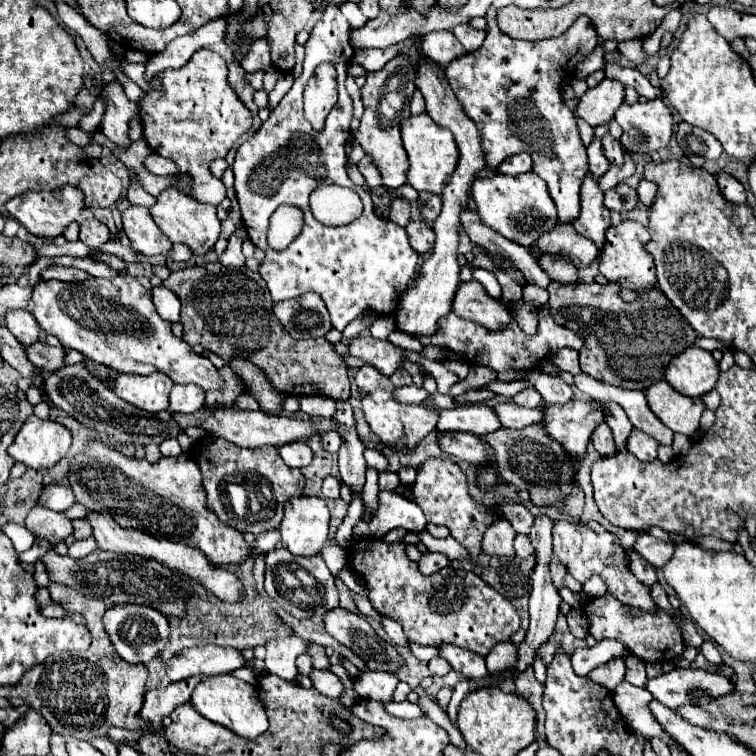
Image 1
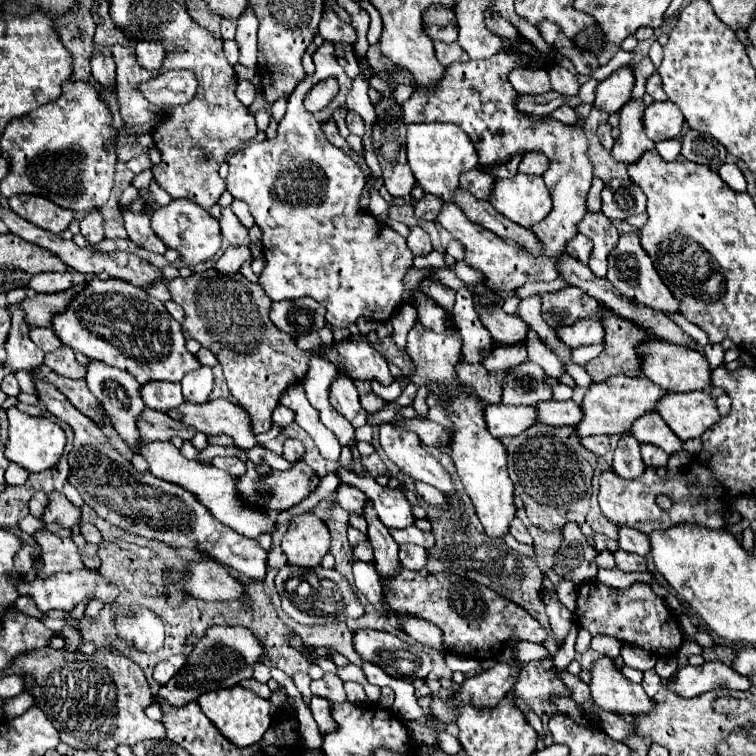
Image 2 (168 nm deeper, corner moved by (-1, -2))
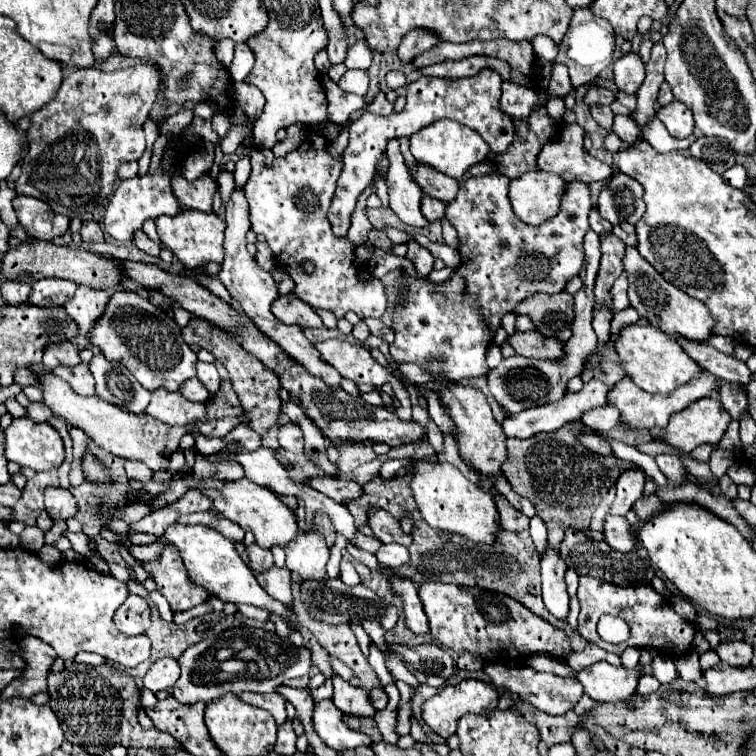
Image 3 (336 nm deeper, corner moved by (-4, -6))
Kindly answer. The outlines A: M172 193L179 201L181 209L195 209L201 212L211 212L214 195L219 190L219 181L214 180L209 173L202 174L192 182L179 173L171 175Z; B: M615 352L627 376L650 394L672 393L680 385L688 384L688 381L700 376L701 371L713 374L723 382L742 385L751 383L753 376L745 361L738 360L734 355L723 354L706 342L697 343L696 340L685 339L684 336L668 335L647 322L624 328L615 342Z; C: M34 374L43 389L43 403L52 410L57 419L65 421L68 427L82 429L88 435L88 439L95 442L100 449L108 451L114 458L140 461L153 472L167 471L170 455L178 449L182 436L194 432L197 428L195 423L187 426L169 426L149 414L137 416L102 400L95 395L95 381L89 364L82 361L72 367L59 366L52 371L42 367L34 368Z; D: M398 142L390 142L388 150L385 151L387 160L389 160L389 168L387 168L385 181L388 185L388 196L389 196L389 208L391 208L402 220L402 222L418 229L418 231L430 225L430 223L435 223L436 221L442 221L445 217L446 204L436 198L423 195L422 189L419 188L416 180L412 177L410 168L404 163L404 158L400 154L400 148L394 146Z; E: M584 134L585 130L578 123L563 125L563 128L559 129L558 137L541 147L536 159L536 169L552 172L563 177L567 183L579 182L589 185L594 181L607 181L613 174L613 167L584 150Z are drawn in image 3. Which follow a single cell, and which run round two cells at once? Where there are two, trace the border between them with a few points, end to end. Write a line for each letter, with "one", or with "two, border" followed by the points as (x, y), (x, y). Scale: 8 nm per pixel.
A: one
B: two, border (673, 335), (677, 344), (703, 370)
C: two, border (51, 371), (81, 395), (94, 395)
D: two, border (423, 195), (420, 200), (420, 211), (430, 222)
E: one

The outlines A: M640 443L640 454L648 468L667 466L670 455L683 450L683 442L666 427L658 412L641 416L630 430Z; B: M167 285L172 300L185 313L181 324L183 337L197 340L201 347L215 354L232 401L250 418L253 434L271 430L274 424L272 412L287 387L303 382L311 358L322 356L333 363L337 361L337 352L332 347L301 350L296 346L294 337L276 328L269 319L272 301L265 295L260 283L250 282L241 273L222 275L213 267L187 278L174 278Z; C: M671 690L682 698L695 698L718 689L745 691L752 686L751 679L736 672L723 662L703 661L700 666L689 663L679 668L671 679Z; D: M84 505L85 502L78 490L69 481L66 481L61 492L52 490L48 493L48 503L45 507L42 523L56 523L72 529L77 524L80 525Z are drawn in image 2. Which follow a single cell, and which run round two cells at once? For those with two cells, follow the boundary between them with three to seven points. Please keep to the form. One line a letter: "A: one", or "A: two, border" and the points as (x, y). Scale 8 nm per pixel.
A: two, border (640, 444), (650, 443), (670, 454)
B: one
C: one
D: two, border (62, 491), (71, 501), (81, 509)

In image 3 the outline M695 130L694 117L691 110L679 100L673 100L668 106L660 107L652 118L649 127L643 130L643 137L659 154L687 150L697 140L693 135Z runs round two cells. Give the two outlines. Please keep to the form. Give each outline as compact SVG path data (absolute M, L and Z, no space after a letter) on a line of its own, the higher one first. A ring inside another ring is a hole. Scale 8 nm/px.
M676 99L668 106L660 107L656 111L655 117L660 120L660 123L673 138L688 138L688 136L693 135L693 130L695 130L691 110Z
M653 117L649 127L643 130L643 137L659 154L687 150L697 140L694 135L684 139L673 138L656 117Z

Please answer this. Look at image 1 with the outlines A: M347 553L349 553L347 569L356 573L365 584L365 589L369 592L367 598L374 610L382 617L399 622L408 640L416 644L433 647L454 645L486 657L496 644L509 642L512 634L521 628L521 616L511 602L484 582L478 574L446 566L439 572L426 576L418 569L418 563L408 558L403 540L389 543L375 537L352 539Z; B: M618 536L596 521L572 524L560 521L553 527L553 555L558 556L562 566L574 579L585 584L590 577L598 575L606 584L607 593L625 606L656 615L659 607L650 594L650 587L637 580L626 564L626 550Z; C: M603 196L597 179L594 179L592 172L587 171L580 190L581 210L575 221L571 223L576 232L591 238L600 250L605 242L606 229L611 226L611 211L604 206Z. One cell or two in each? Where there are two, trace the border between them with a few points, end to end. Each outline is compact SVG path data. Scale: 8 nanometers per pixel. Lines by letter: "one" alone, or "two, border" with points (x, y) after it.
A: one
B: one
C: one

